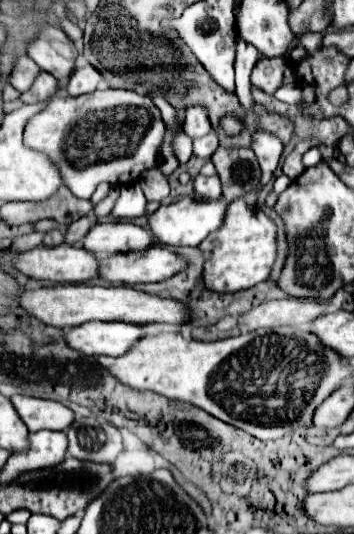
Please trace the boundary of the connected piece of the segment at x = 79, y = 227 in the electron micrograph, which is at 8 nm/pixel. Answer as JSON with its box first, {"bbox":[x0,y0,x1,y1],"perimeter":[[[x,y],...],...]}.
{"bbox":[64,213,98,243],"perimeter":[[[90,213],[90,215],[86,215],[86,217],[80,217],[78,221],[74,221],[72,225],[70,225],[70,229],[68,229],[68,233],[66,233],[66,237],[64,237],[64,241],[66,243],[78,243],[80,239],[84,239],[86,237],[86,233],[88,233],[88,229],[96,223],[98,219],[96,219],[96,215],[94,213]]]}

